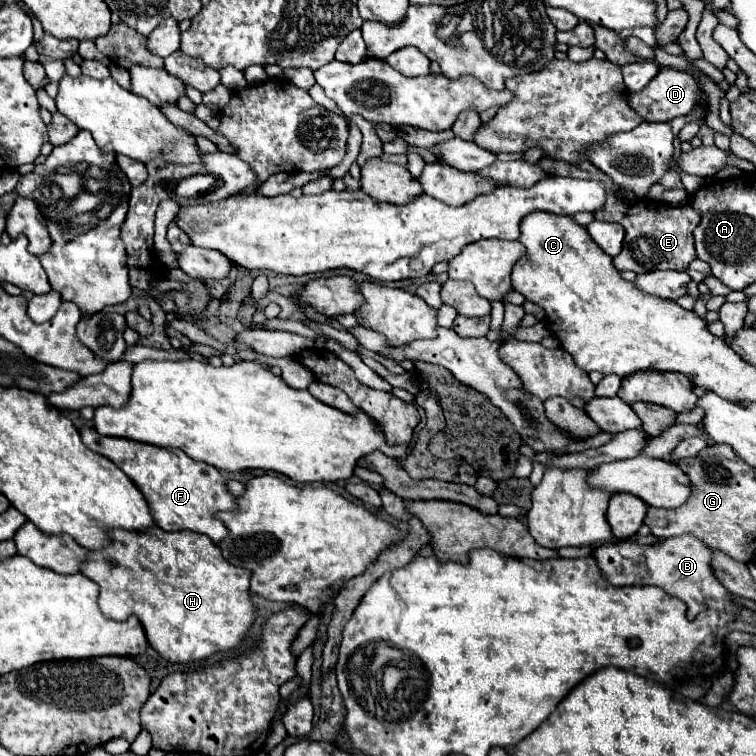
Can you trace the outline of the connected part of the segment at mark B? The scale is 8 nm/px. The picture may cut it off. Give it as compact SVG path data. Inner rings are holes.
M679 535L665 537L653 545L617 541L609 545L601 545L593 551L593 557L601 569L601 575L611 585L655 585L667 591L673 597L679 597L687 603L687 617L695 619L697 613L707 609L739 613L743 607L731 599L731 593L717 583L713 577L713 567L709 567L713 559L713 551L703 539L695 535Z

